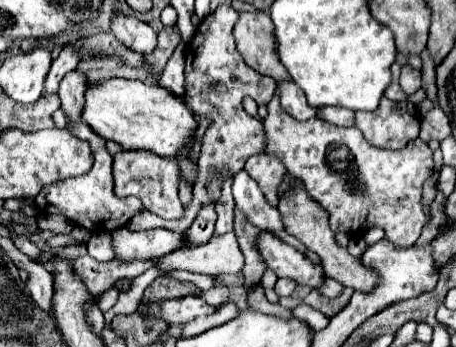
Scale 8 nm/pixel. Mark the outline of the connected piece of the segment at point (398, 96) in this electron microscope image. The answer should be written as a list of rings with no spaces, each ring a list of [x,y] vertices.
[[[396,63],[396,65],[392,67],[392,71],[394,71],[394,73],[392,73],[392,75],[394,75],[392,85],[386,89],[386,93],[384,93],[384,95],[386,95],[388,99],[392,99],[392,101],[402,101],[402,99],[408,99],[408,95],[406,95],[406,93],[402,91],[402,87],[398,85],[398,71],[400,71],[400,65]]]

